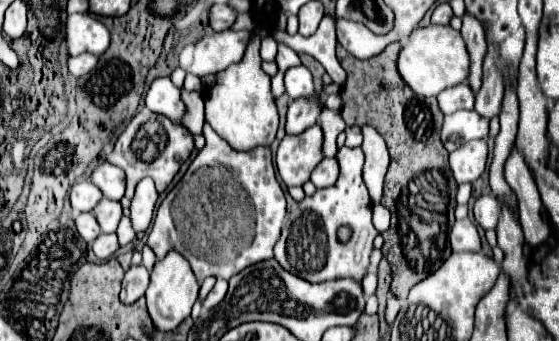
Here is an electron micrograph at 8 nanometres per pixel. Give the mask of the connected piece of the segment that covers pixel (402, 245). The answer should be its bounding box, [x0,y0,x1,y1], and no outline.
[341,42,457,298]

